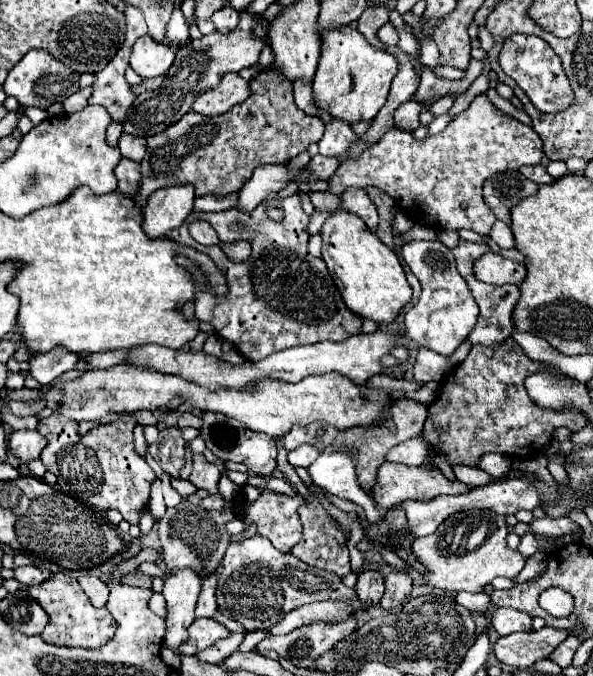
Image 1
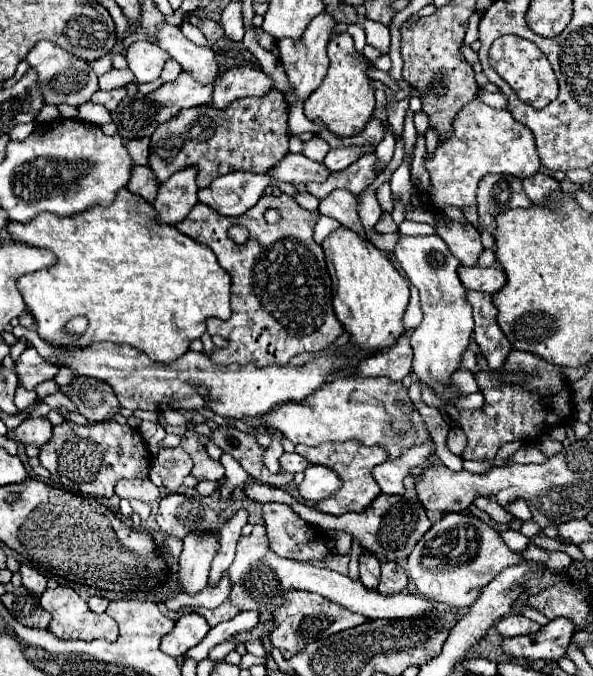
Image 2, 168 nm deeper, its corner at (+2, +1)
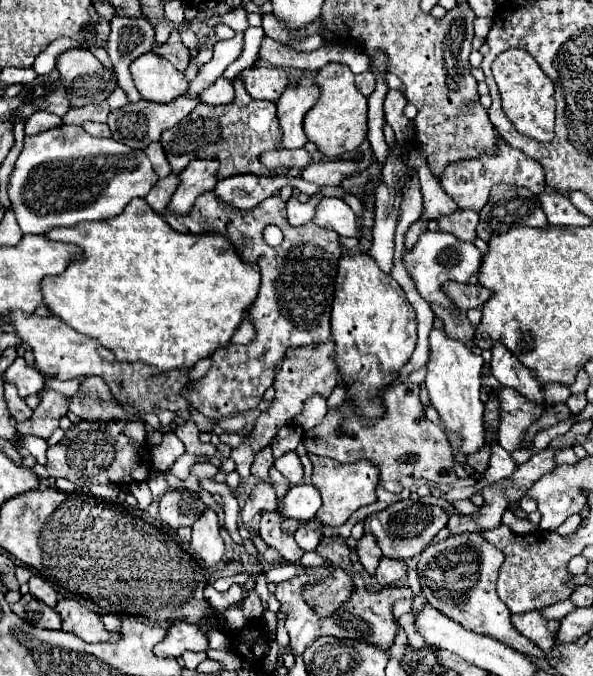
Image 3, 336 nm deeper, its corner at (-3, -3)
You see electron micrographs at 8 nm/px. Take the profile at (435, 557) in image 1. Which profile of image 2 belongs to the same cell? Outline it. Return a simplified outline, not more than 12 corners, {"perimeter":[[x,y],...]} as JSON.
{"perimeter":[[447,513],[409,555],[421,595],[465,609],[523,553]]}

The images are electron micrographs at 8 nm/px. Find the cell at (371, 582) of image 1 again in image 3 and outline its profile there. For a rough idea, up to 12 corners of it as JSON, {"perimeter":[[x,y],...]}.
{"perimeter":[[374,535],[358,539],[356,553],[364,569],[372,575],[382,551]]}

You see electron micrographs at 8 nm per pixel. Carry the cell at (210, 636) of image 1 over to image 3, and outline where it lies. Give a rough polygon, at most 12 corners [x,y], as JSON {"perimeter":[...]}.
{"perimeter":[[186,621],[172,623],[154,647],[158,657],[206,651],[206,633]]}

